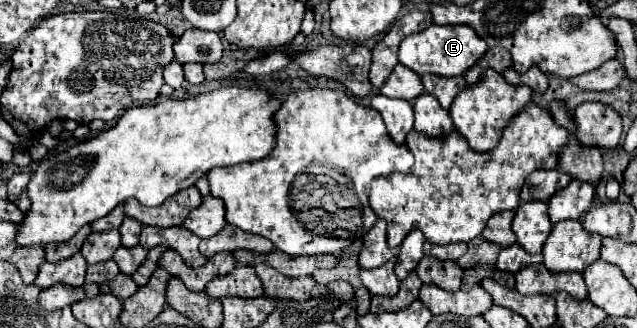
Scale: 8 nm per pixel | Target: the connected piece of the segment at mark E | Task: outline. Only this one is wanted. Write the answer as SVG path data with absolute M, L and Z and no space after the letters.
M433 24L423 32L407 36L399 46L399 62L413 70L415 74L435 74L435 76L463 76L477 60L487 52L487 44L469 26L439 26Z

